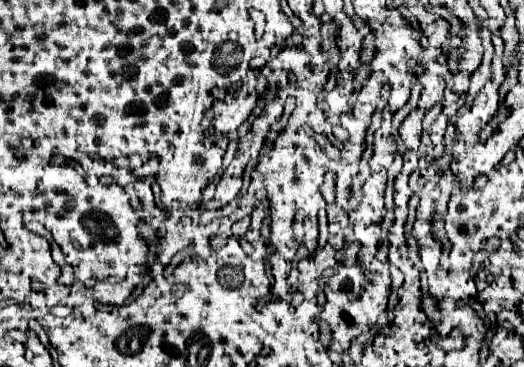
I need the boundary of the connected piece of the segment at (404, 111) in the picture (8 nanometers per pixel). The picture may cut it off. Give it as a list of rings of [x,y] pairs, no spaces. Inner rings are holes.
[[[413,85],[410,92],[410,99],[409,101],[401,108],[401,123],[407,117],[409,112],[413,110],[419,101],[420,93],[422,90],[421,85]]]

